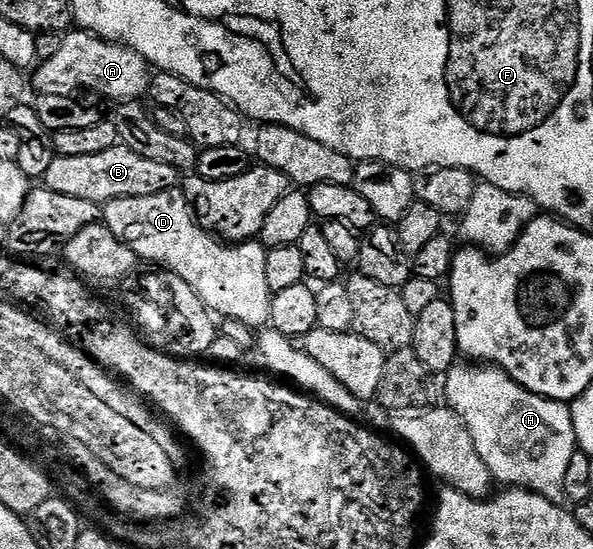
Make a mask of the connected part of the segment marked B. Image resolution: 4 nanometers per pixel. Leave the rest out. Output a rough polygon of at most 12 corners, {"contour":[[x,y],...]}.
{"contour":[[119,142],[55,155],[44,184],[105,206],[177,189],[172,166]]}

